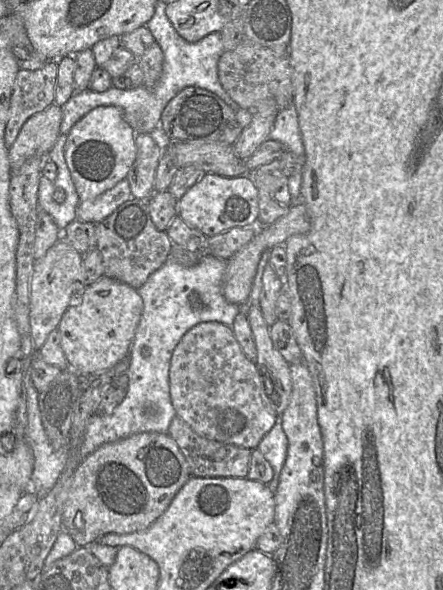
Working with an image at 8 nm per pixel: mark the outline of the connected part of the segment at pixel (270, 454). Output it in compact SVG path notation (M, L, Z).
M277 414L275 424L264 435L256 448L272 466L273 478L267 485L274 494L279 484L280 473L286 460L288 449L288 439L283 431L281 415Z

